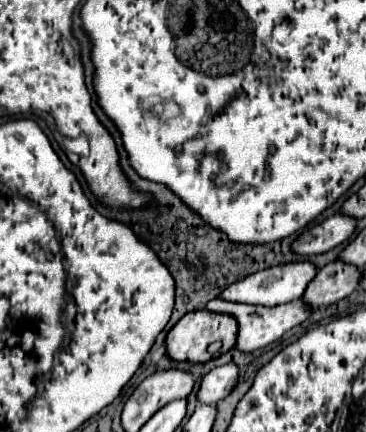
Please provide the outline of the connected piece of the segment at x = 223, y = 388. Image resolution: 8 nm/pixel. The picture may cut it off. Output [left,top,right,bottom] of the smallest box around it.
[198,363,238,405]

